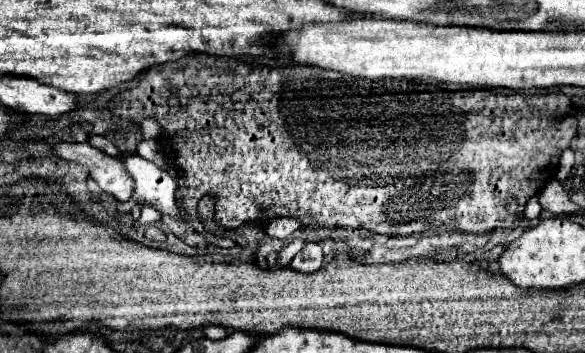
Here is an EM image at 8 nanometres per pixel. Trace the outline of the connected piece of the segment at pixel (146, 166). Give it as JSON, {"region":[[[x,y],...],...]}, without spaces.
{"region":[[[126,156],[122,160],[124,168],[132,176],[136,190],[134,196],[128,200],[130,204],[146,202],[154,206],[160,214],[180,218],[180,206],[176,202],[176,188],[178,182],[168,172],[160,170],[156,164],[140,158],[140,156]]]}

